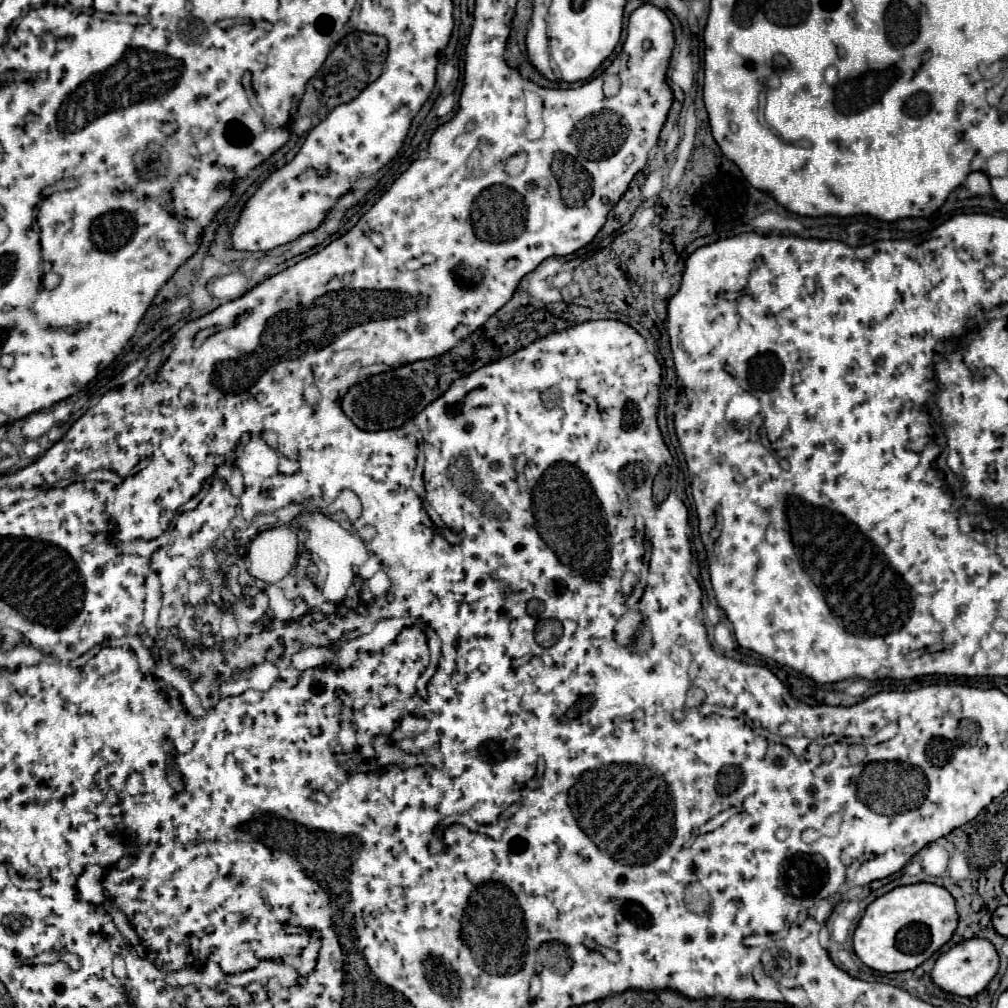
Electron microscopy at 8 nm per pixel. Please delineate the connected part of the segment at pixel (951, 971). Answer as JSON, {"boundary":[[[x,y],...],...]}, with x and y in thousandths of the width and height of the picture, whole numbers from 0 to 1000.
{"boundary":[[[966,930],[966,932],[958,932],[950,938],[946,938],[942,943],[935,945],[927,957],[925,971],[938,985],[946,985],[952,989],[966,989],[968,985],[978,981],[978,977],[988,967],[990,957],[992,957],[992,949],[990,949],[988,939],[976,930]]]}

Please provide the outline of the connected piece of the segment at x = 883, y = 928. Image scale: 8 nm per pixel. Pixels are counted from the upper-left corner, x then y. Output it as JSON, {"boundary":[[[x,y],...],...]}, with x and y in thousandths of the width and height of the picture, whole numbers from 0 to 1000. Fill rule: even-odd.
{"boundary":[[[925,876],[895,878],[861,898],[847,924],[847,943],[855,955],[875,965],[909,961],[944,932],[948,918],[948,894],[937,880]]]}

